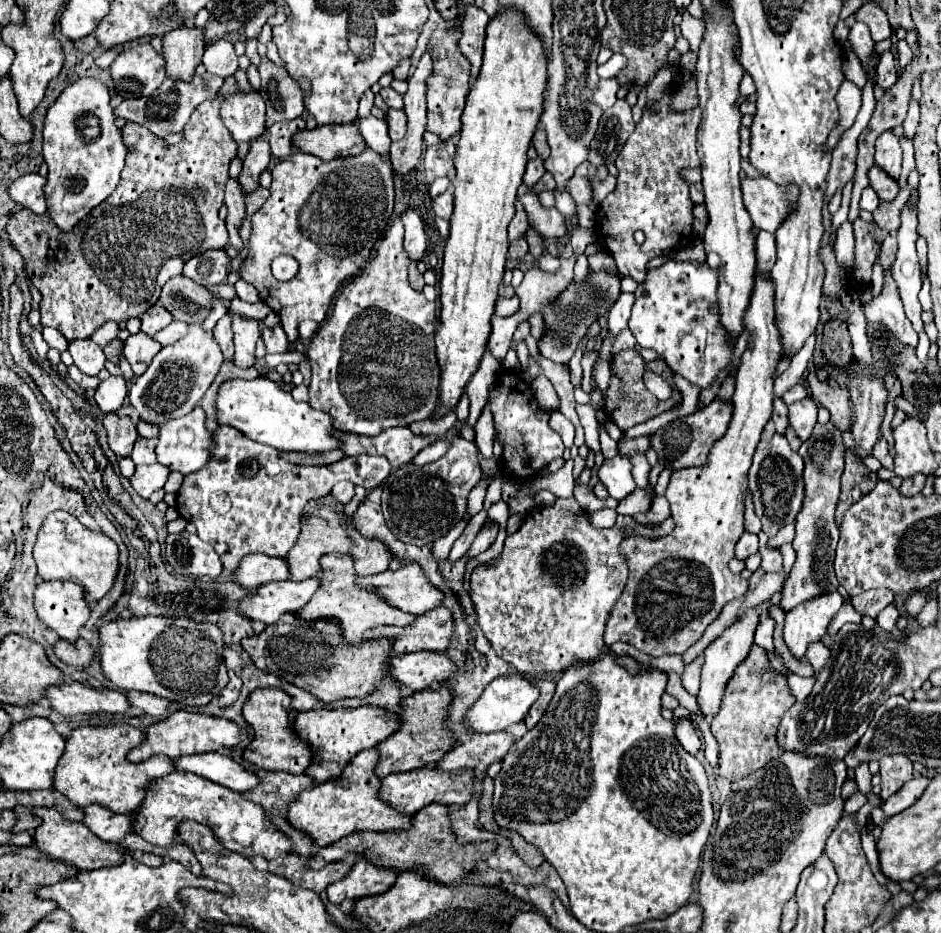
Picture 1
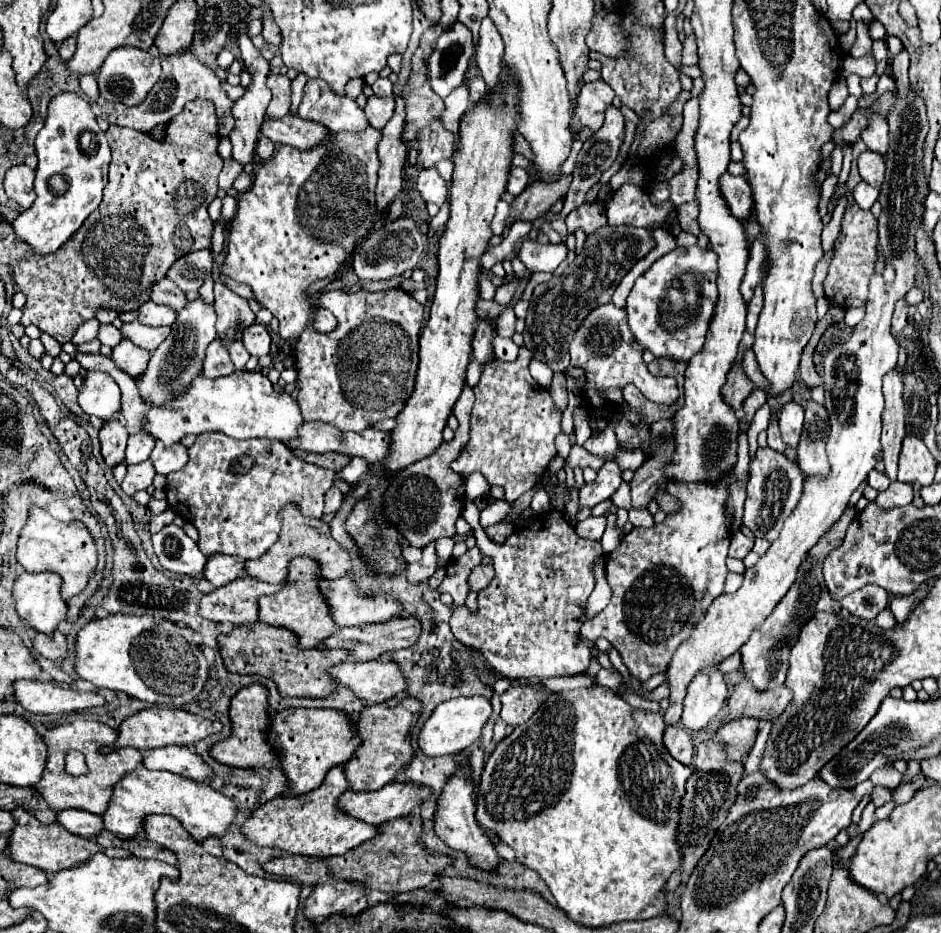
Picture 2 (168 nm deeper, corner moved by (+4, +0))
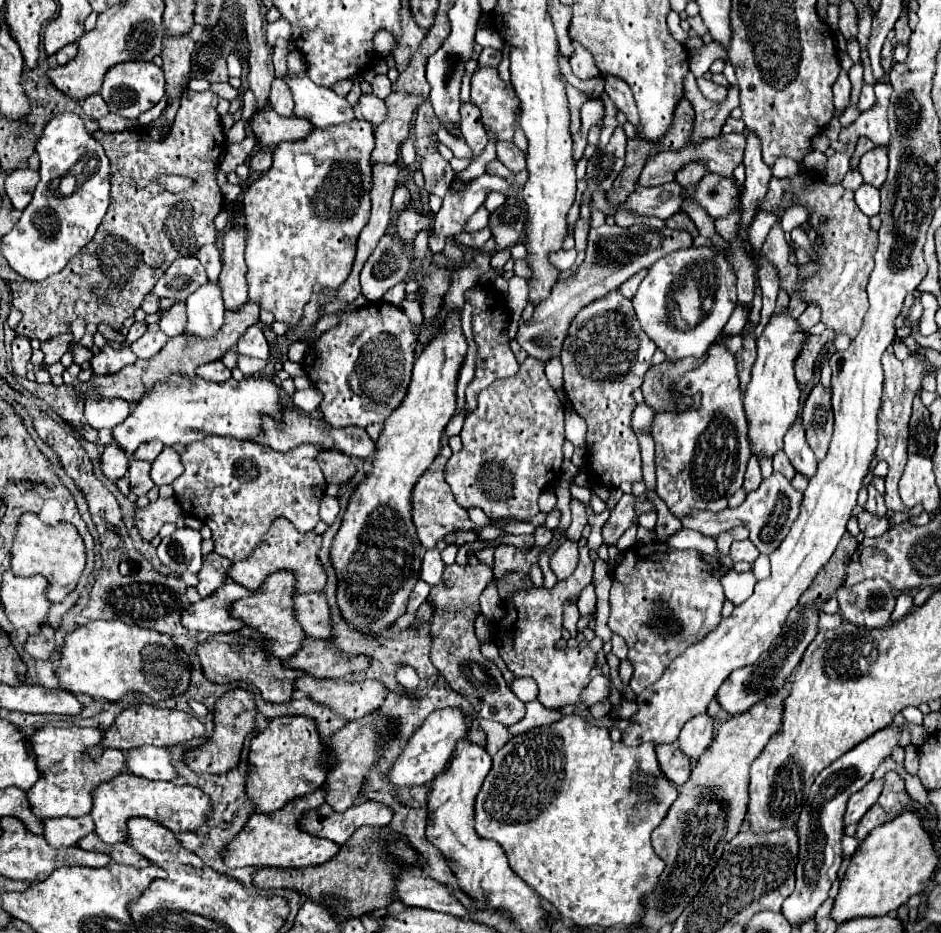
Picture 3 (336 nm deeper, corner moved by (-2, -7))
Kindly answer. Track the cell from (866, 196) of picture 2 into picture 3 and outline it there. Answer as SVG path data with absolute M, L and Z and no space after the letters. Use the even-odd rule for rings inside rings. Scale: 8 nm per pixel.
M863 183L857 191L855 191L855 203L857 207L867 215L873 217L879 213L879 189L873 185Z

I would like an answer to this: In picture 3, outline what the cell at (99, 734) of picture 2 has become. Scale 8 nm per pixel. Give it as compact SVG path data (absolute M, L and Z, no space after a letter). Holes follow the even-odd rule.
M39 727L29 737L29 747L35 753L39 779L27 791L31 811L39 817L81 817L91 811L91 791L103 783L123 773L125 757L123 751L105 749L99 759L93 759L85 753L87 747L101 743L103 733L97 727Z

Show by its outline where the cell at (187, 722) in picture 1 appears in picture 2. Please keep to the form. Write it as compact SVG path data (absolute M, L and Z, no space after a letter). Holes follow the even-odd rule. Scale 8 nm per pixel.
M147 708L137 712L135 716L123 720L123 724L119 726L119 738L115 742L117 748L137 748L141 752L145 750L155 750L159 746L191 746L203 738L209 736L209 728L207 728L207 720L203 716L191 714L187 710L177 710L177 708Z

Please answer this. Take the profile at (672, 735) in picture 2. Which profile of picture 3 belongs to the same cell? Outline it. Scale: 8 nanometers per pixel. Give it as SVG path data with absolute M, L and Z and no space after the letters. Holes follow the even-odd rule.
M677 743L659 745L655 749L655 753L657 753L659 767L661 767L663 775L667 777L667 781L671 781L675 787L681 787L691 773L691 763L681 753L681 749L677 749Z

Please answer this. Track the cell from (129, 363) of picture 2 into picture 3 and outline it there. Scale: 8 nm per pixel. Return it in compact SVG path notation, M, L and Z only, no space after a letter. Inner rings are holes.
M105 345L99 355L91 357L91 369L95 375L109 375L109 373L121 371L127 365L133 365L135 361L137 357L129 347L121 347L113 351L113 347Z

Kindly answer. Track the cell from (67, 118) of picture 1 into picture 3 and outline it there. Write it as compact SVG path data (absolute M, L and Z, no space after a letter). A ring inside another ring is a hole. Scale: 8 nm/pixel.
M63 113L49 121L49 125L43 129L43 135L37 143L37 155L41 159L41 165L39 165L41 179L35 187L33 201L23 209L23 213L21 213L19 221L13 225L13 229L1 237L3 257L7 259L9 267L27 281L43 281L49 275L59 273L67 265L67 261L73 255L77 255L93 239L93 235L109 207L109 189L111 189L109 159L107 159L103 147L87 133L83 119L77 117L75 113ZM67 175L75 177L75 191L69 197L65 197L59 191L59 183Z

